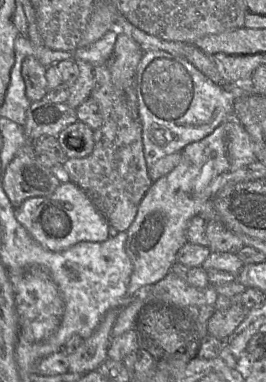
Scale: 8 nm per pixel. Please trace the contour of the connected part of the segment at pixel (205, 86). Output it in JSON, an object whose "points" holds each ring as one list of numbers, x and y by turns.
{"points":[[162,50,144,51,136,72,139,119,142,123,144,156,148,168,159,159,181,152,185,146,211,134,221,123,234,118,234,95,215,84,186,58]]}

